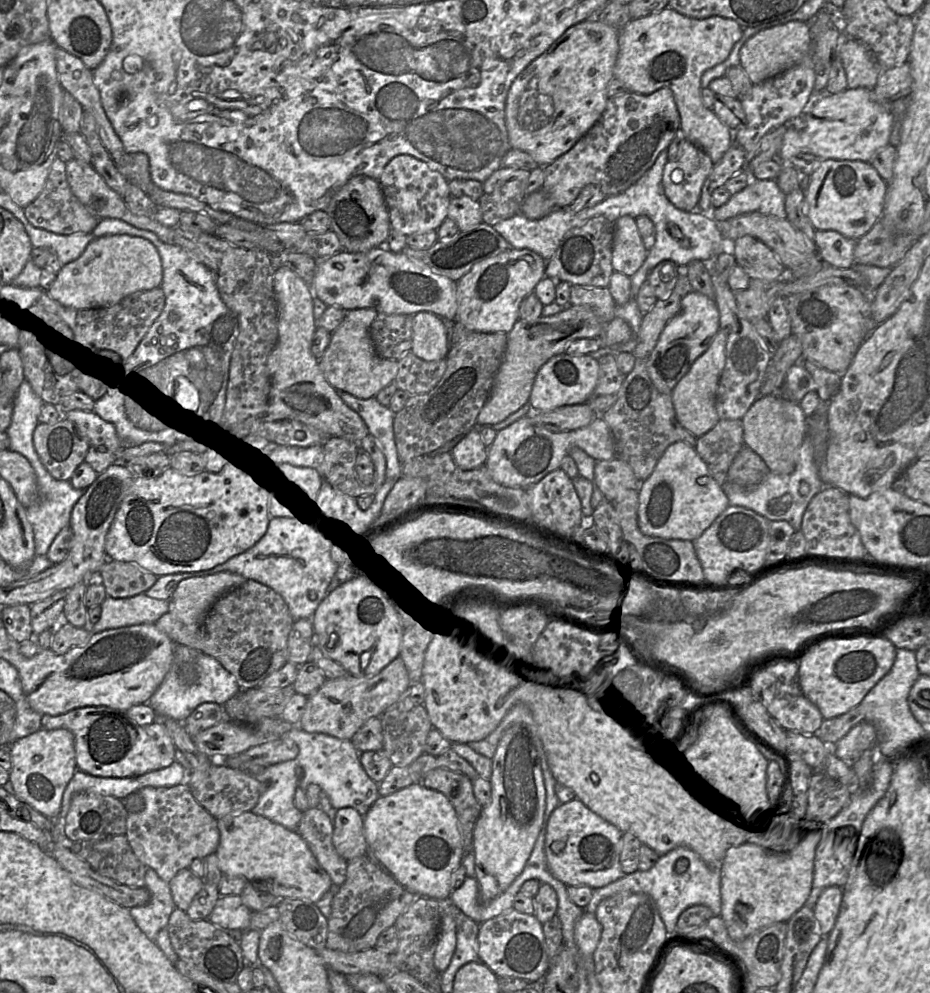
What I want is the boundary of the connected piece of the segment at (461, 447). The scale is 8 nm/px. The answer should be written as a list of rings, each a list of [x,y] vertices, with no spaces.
[[[475,426],[460,438],[451,454],[457,466],[464,470],[472,470],[486,463],[488,449],[482,439],[480,428]]]

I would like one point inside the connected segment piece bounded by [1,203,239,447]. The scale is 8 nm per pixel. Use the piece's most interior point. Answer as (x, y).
(173, 391)

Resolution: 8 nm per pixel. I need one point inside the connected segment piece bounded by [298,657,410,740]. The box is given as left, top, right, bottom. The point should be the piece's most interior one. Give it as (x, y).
(340, 706)

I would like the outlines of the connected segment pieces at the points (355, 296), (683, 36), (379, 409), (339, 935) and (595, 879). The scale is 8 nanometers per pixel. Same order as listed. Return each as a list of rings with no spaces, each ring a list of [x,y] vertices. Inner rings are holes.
[[[377,247],[361,253],[340,251],[329,258],[317,260],[311,289],[327,306],[337,306],[345,311],[372,308],[378,313],[406,315],[428,311],[444,321],[455,321],[458,308],[457,282],[433,272],[428,266],[411,259],[402,252],[395,253],[386,247]]]
[[[669,6],[659,12],[631,19],[619,30],[618,56],[614,66],[614,77],[619,79],[629,92],[651,94],[661,88],[669,88],[680,115],[680,129],[685,138],[699,146],[717,163],[733,143],[733,132],[717,115],[706,108],[701,98],[701,78],[708,69],[724,62],[734,45],[742,38],[744,28],[736,21],[721,16],[693,19],[684,16]]]
[[[338,391],[342,400],[366,423],[369,433],[378,439],[387,460],[387,478],[402,476],[403,462],[399,456],[394,437],[394,413],[382,405],[376,397],[361,399],[344,391]]]
[[[366,856],[347,860],[346,880],[333,897],[331,915],[327,919],[326,948],[346,953],[374,948],[379,935],[393,926],[397,918],[419,897],[407,891]]]
[[[575,798],[560,803],[551,813],[545,836],[550,873],[567,886],[604,887],[625,875],[619,861],[622,832]]]

